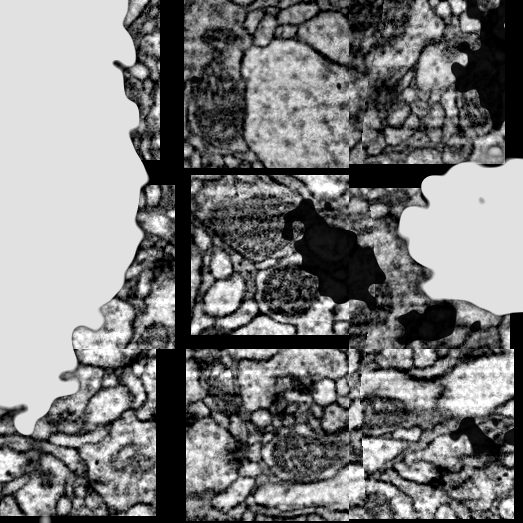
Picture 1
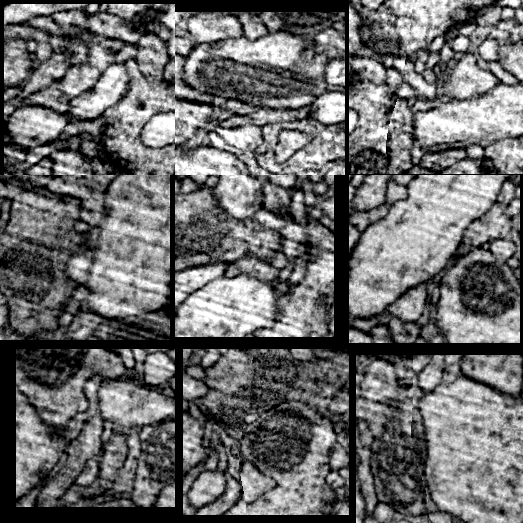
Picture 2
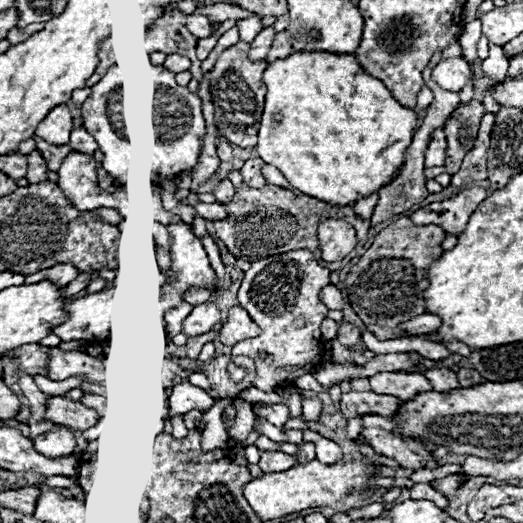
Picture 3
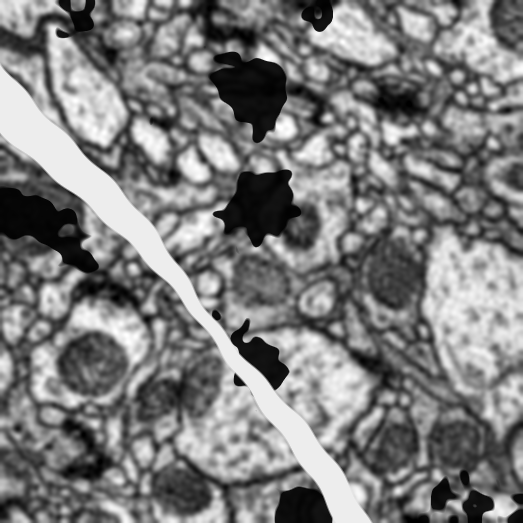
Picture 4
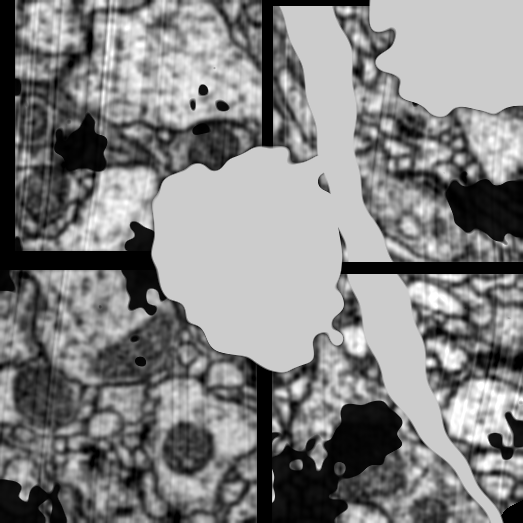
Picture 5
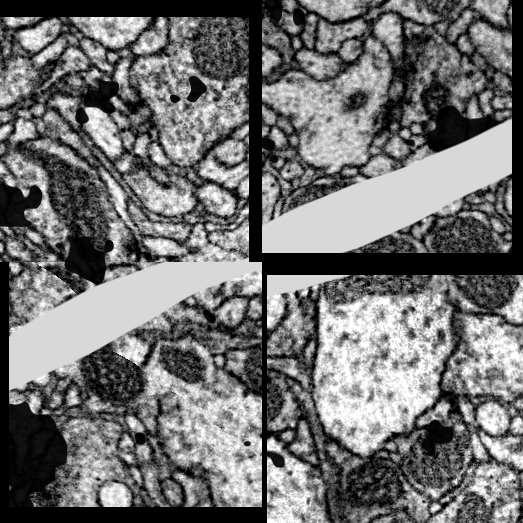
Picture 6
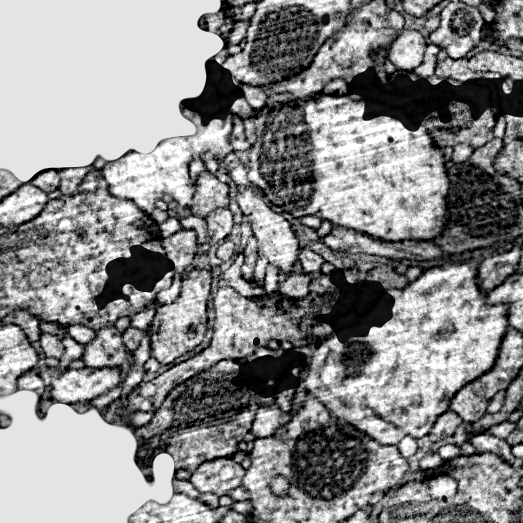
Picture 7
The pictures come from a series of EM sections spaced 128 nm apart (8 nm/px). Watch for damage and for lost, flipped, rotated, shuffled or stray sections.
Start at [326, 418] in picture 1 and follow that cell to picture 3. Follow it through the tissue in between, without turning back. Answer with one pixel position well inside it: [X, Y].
[412, 453]

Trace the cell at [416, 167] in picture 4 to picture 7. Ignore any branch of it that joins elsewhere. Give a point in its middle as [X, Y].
[334, 470]

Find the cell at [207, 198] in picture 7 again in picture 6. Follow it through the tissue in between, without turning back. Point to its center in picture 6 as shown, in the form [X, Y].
[292, 170]

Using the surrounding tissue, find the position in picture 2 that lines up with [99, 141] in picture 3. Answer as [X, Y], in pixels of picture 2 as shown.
[454, 323]

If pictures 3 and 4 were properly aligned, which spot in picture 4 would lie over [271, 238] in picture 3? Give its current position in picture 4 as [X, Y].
[265, 275]

